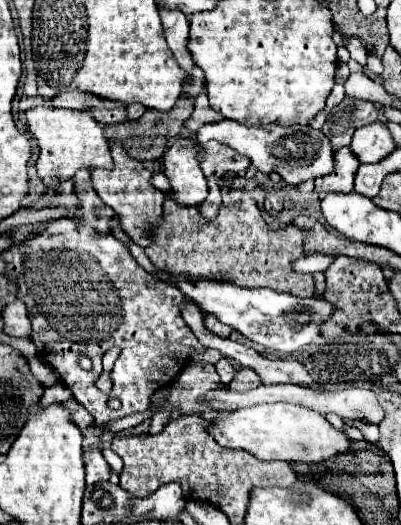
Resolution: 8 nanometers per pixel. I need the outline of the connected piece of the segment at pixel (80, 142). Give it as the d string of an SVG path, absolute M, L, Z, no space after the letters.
M32 107L26 111L28 119L28 129L38 141L40 155L36 161L36 169L40 179L48 189L56 189L56 179L70 179L78 169L112 169L112 157L110 157L110 147L108 141L104 139L104 127L88 115L88 111L68 111L68 109L58 109L58 107Z

